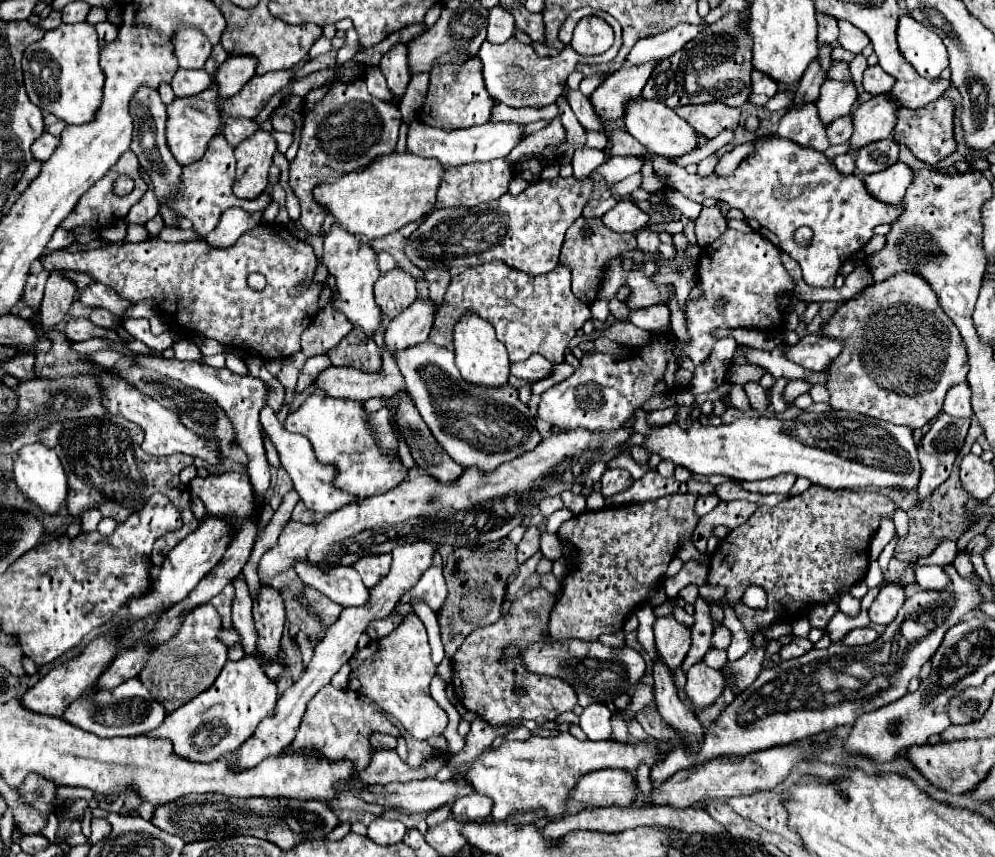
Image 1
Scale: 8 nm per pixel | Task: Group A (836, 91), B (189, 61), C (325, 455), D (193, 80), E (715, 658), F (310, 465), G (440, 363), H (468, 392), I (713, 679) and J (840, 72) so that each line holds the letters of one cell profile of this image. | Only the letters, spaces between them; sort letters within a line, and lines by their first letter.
A
B
C
D
E
F
G H
I
J

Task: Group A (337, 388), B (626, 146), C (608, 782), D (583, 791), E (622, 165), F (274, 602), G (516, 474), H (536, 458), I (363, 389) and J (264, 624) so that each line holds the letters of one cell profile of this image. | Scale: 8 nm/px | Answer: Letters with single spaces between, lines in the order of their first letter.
A I
B
C D
E
F J
G H

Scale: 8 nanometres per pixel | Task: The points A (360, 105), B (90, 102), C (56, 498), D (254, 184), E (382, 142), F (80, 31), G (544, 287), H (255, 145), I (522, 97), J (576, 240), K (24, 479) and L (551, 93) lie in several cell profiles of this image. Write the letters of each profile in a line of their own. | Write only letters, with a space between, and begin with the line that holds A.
A E
B F
C K
D H
G
I L
J

